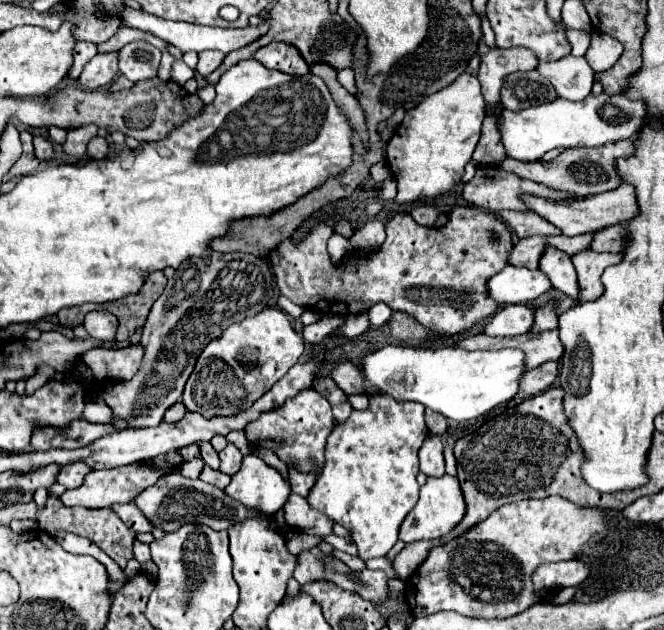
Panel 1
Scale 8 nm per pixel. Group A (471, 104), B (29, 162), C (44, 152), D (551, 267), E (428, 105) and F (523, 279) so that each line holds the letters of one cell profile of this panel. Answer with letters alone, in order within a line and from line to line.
A E
B
C
D
F

